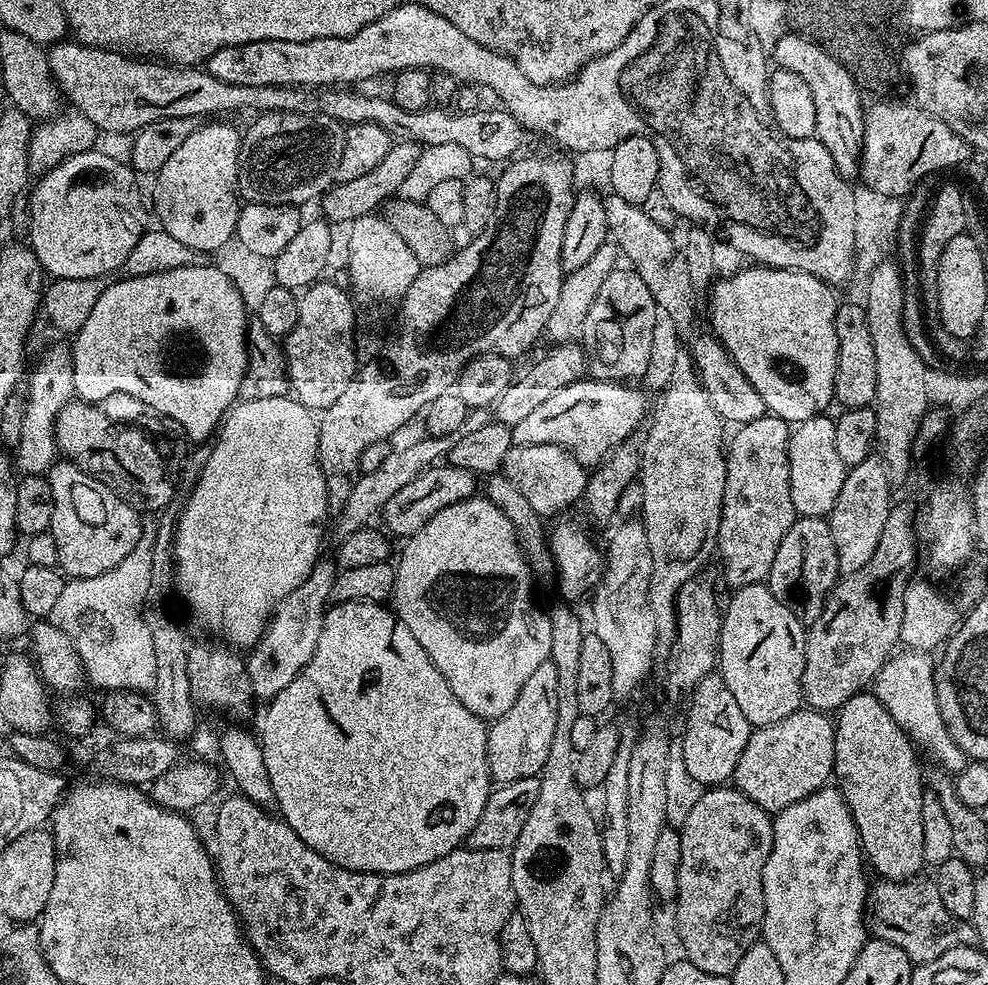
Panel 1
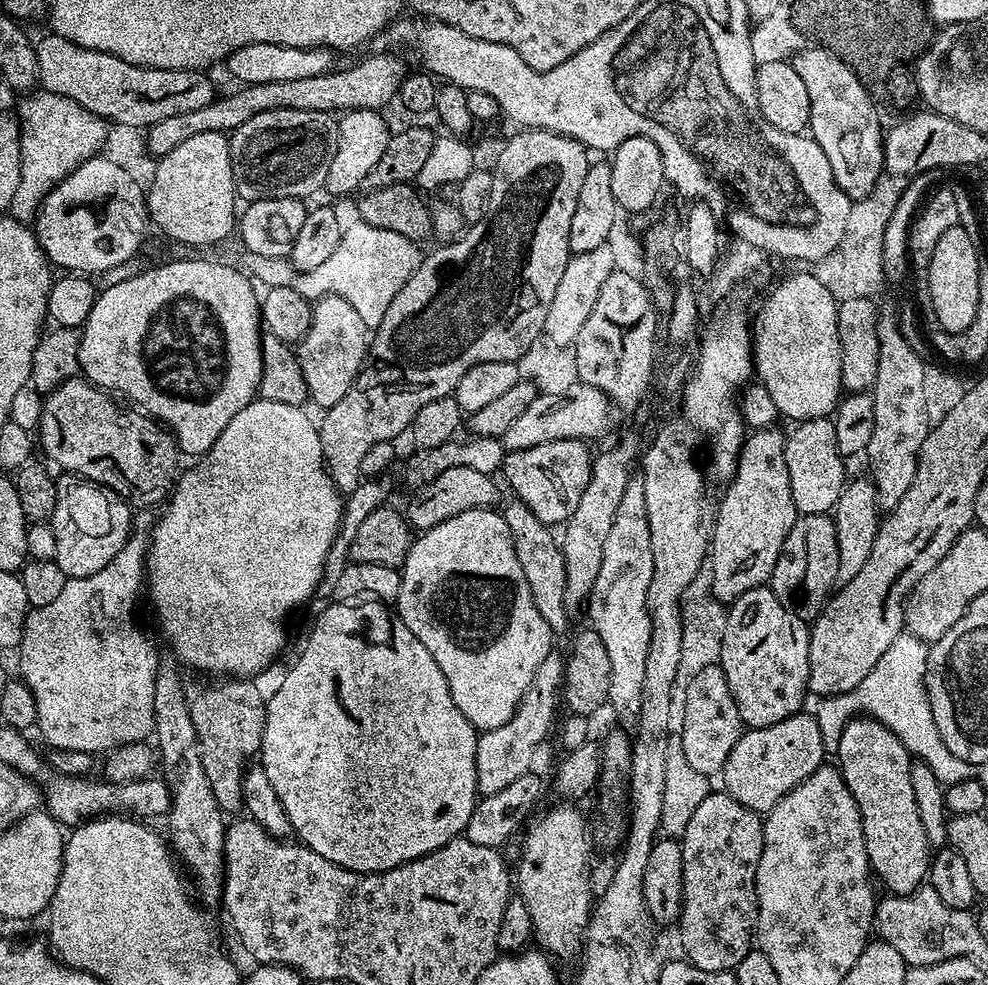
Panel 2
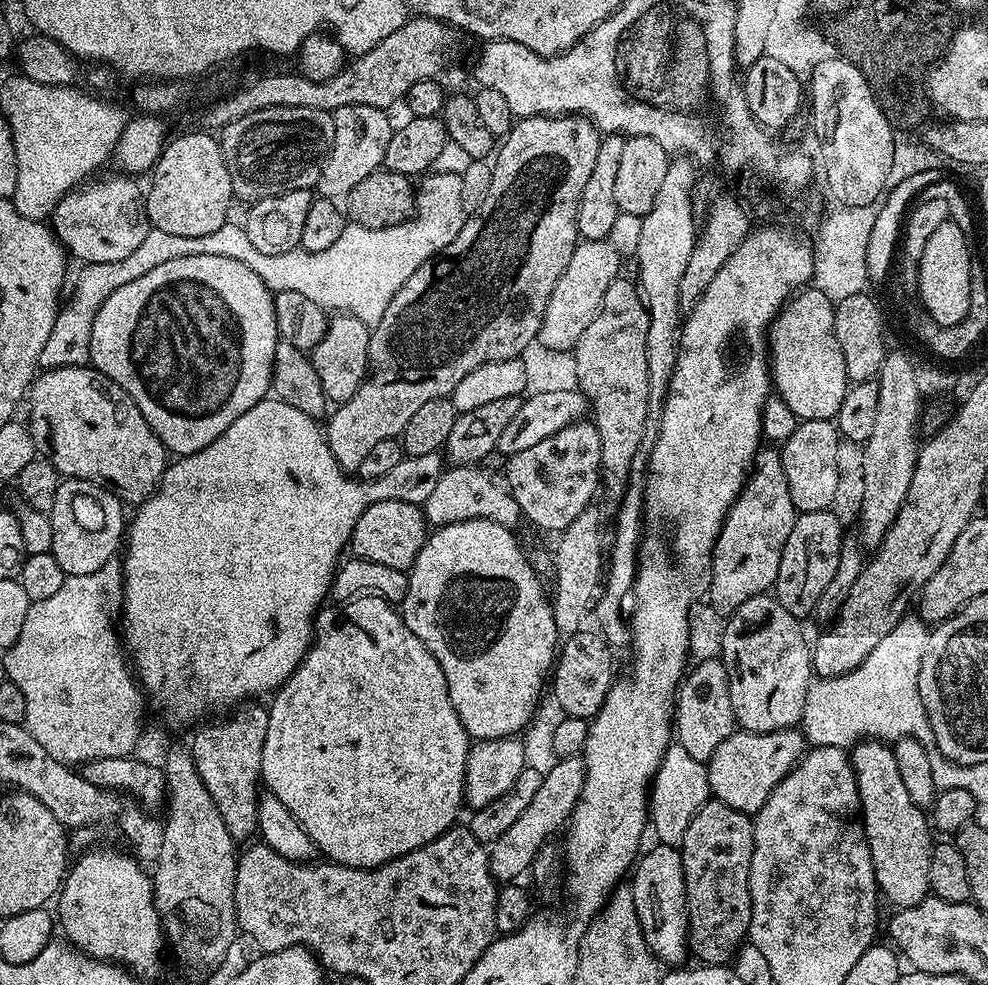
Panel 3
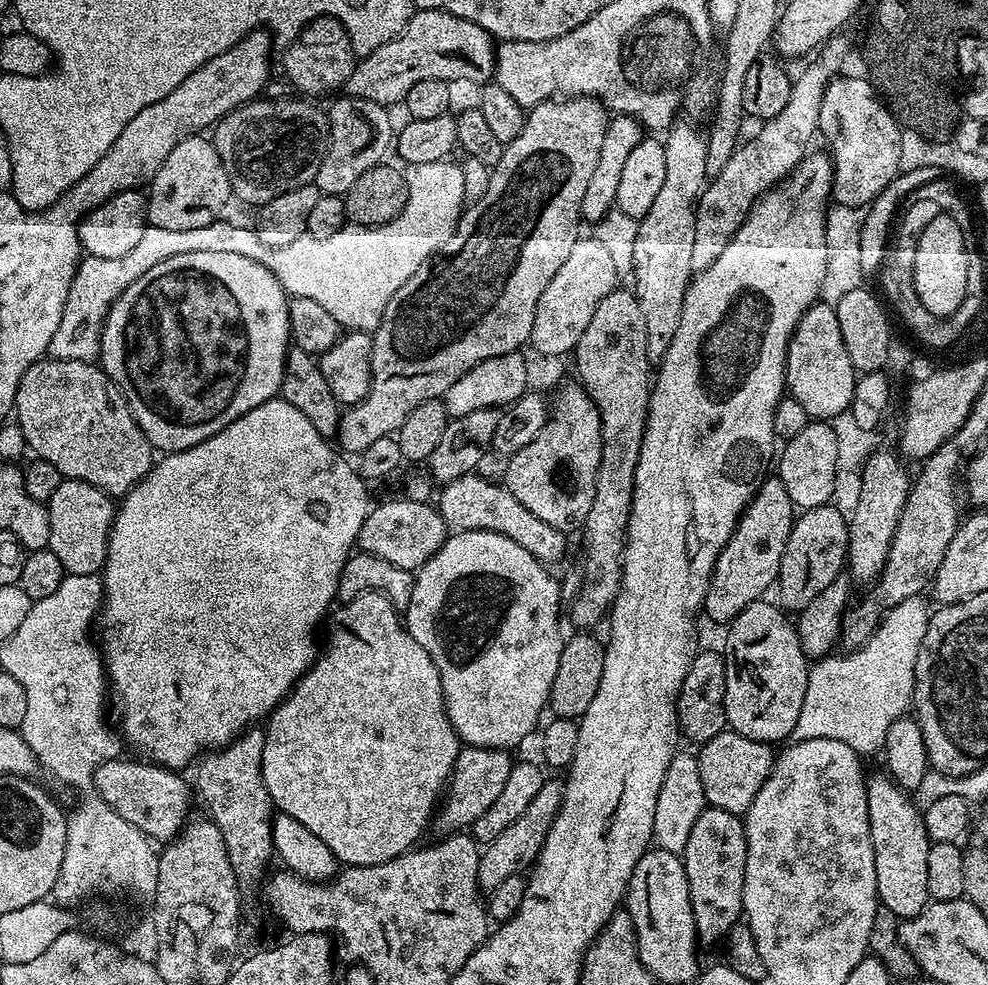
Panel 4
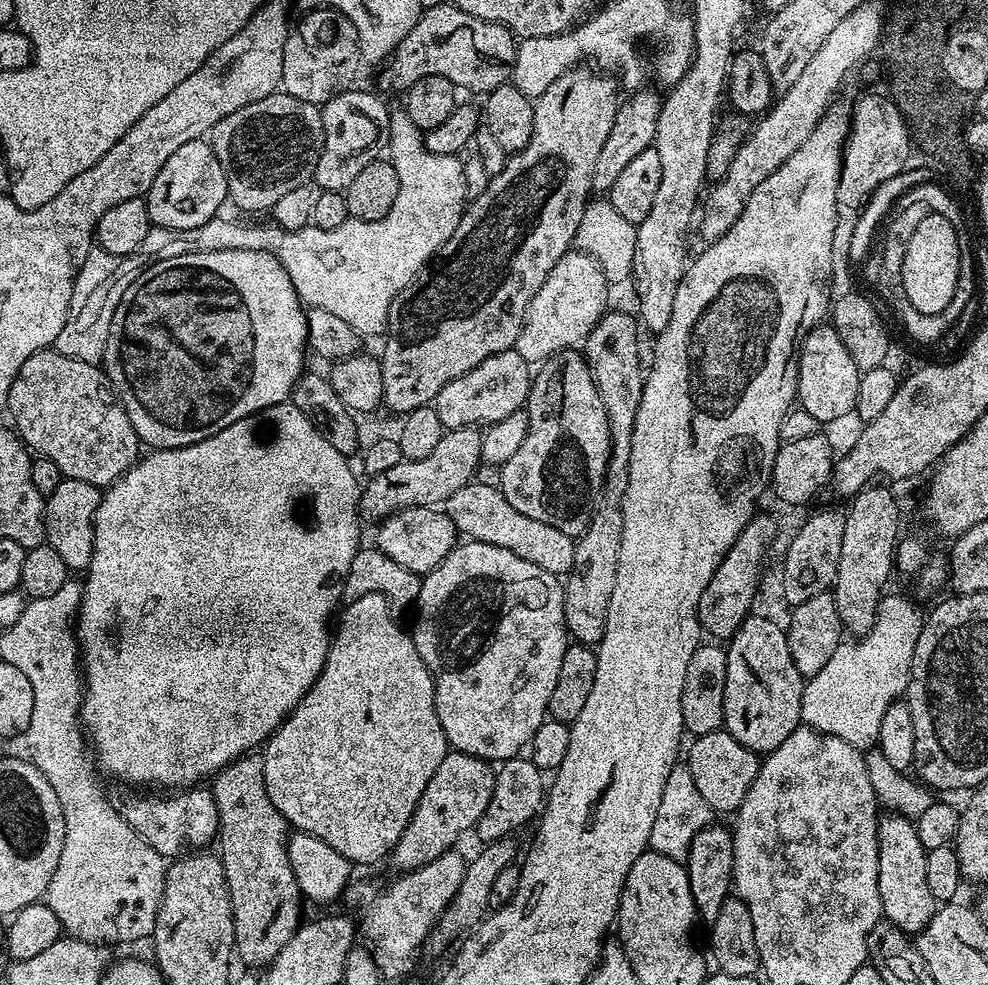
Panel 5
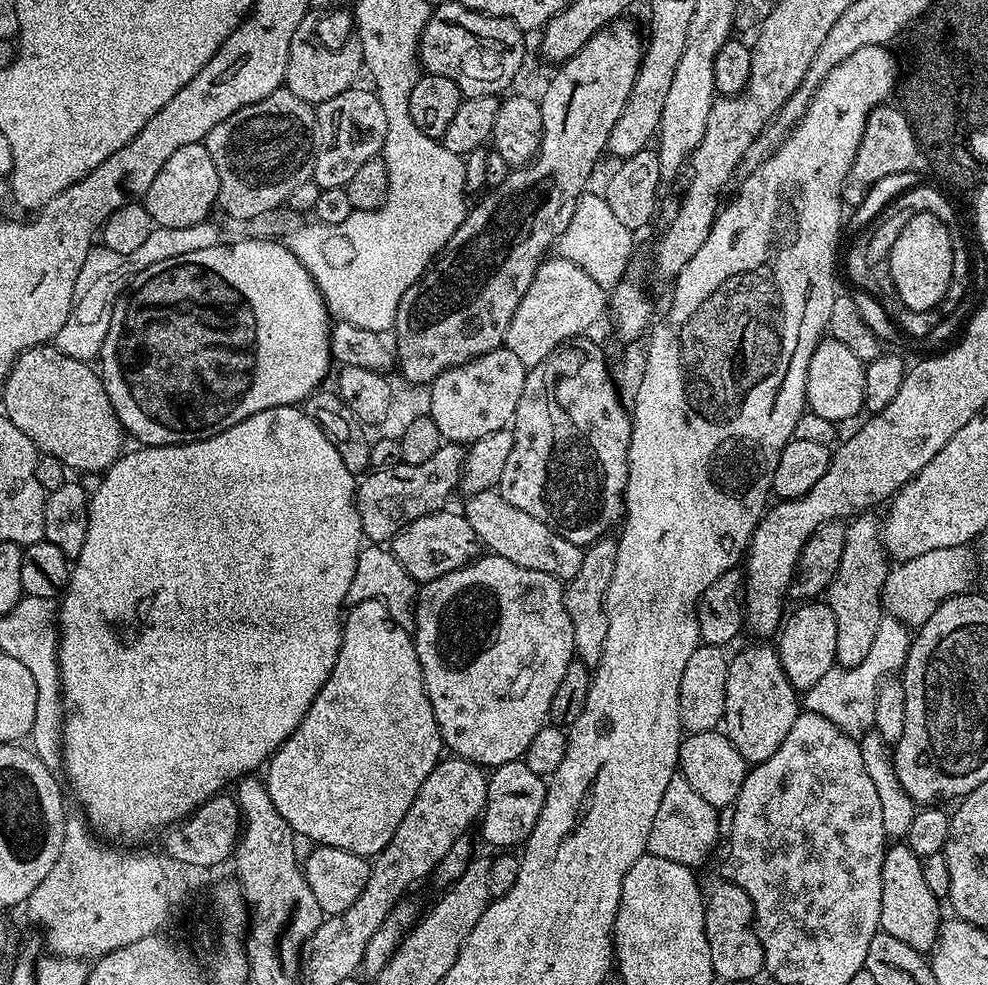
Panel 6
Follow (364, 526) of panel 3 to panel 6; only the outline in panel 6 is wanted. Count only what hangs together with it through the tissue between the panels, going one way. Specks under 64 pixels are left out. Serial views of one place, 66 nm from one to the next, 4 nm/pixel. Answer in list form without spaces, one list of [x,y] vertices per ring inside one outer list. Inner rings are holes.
[[[441,510],[434,514],[426,514],[410,522],[390,541],[390,551],[394,554],[394,558],[398,558],[406,574],[410,574],[418,582],[442,578],[442,574],[450,574],[472,563],[481,555],[482,548],[470,522],[459,511],[448,511]]]

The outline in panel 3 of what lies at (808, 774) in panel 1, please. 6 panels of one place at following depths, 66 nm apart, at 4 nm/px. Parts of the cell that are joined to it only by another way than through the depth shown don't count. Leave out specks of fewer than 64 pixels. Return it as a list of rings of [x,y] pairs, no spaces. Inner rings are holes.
[[[796,728],[777,732],[734,730],[706,761],[712,796],[734,810],[754,814],[762,810],[766,798],[770,798],[773,790],[800,763],[805,752],[804,733]]]

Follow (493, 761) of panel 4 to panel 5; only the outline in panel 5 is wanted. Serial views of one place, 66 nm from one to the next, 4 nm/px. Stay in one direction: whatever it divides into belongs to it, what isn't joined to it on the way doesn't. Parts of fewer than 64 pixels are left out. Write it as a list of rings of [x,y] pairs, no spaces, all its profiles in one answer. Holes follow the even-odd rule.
[[[449,750],[438,770],[434,770],[434,778],[426,784],[406,830],[402,830],[402,838],[398,838],[391,850],[390,861],[396,867],[395,871],[402,873],[421,868],[434,862],[434,858],[453,851],[459,845],[456,843],[467,832],[469,835],[482,814],[486,814],[490,794],[494,794],[495,781],[496,774],[489,761]]]

